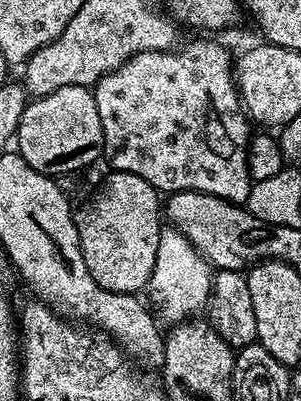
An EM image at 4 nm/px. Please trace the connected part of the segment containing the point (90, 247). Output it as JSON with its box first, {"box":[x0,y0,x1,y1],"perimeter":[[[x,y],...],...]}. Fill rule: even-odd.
{"box":[75,170,164,293],"perimeter":[[[113,170],[96,190],[86,205],[75,214],[78,238],[80,239],[81,254],[84,255],[85,267],[92,279],[100,287],[113,293],[141,292],[150,282],[153,267],[156,263],[156,254],[159,251],[160,235],[164,225],[162,199],[159,190],[156,190],[146,179],[131,172]]]}

